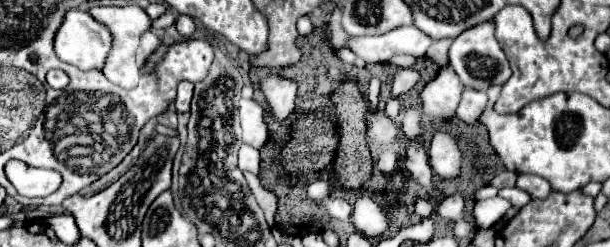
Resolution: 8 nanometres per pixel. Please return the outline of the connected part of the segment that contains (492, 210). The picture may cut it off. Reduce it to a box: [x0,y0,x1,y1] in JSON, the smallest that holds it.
[473,197,511,229]

